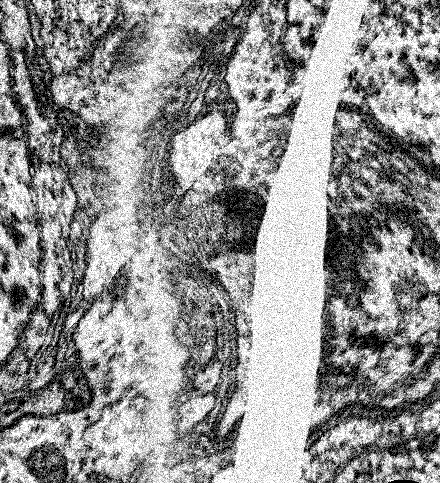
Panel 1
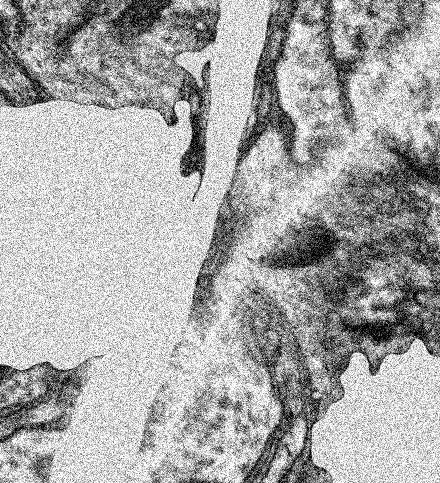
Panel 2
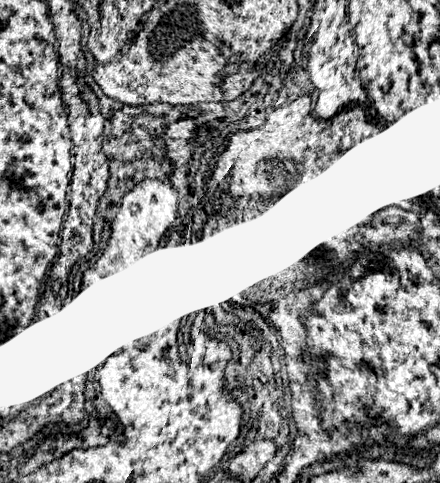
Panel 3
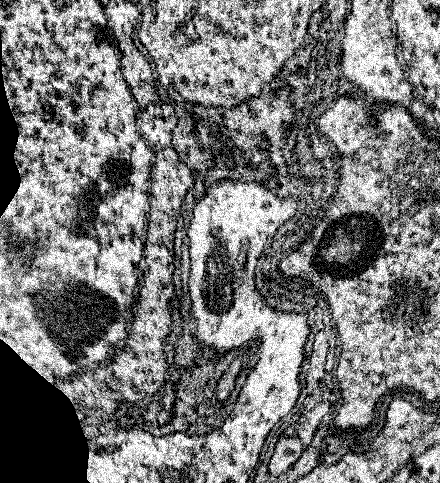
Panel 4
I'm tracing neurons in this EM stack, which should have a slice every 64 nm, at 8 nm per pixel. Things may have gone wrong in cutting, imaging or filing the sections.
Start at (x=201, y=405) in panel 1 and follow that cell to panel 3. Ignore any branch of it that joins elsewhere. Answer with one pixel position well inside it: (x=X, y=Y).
(x=246, y=464)

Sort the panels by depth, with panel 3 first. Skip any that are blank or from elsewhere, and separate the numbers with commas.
3, 1, 2, 4

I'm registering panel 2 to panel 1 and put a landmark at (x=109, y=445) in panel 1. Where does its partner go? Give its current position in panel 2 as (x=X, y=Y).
(x=212, y=455)

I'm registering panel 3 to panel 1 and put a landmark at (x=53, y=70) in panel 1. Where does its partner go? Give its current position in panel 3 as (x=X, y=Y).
(x=100, y=56)

